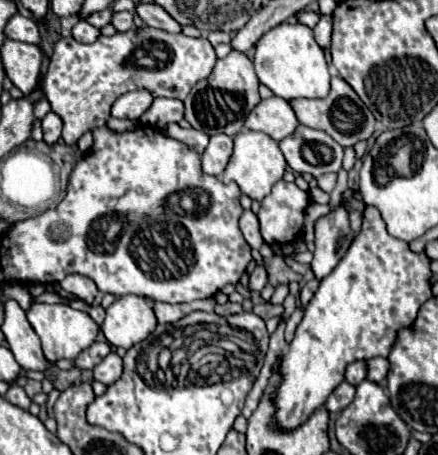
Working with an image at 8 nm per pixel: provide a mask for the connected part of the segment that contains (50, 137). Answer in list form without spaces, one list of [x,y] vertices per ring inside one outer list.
[[[49,112],[43,120],[41,120],[41,128],[43,128],[43,140],[47,144],[55,144],[61,138],[61,128],[63,122],[55,112]]]

